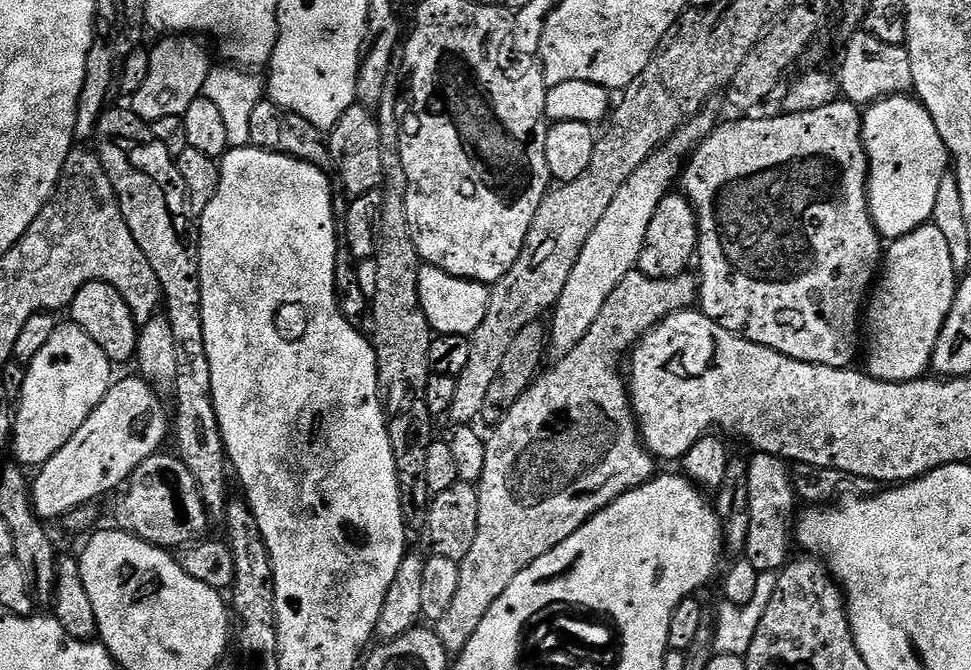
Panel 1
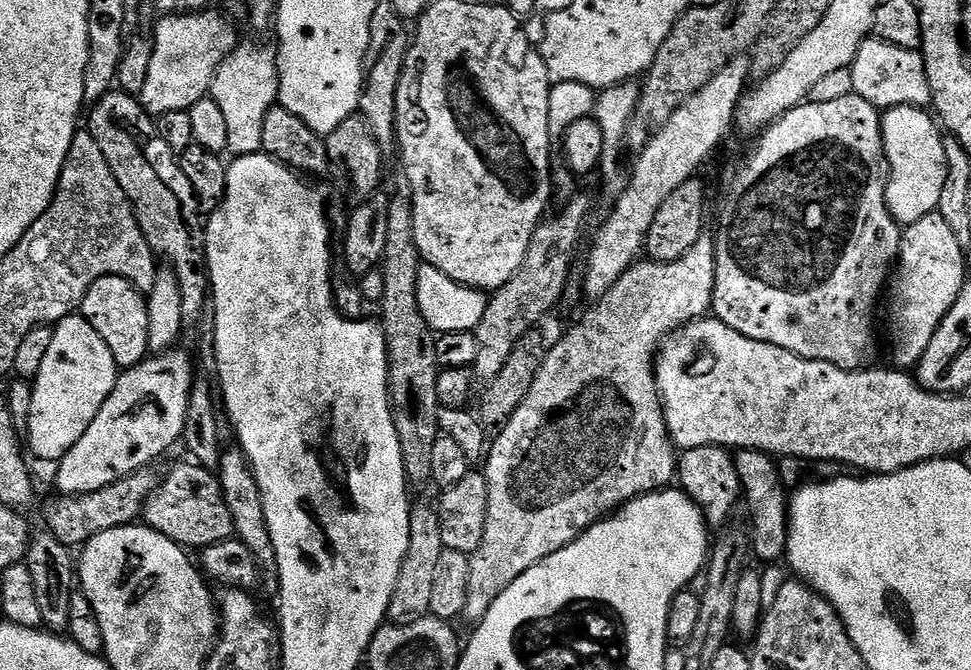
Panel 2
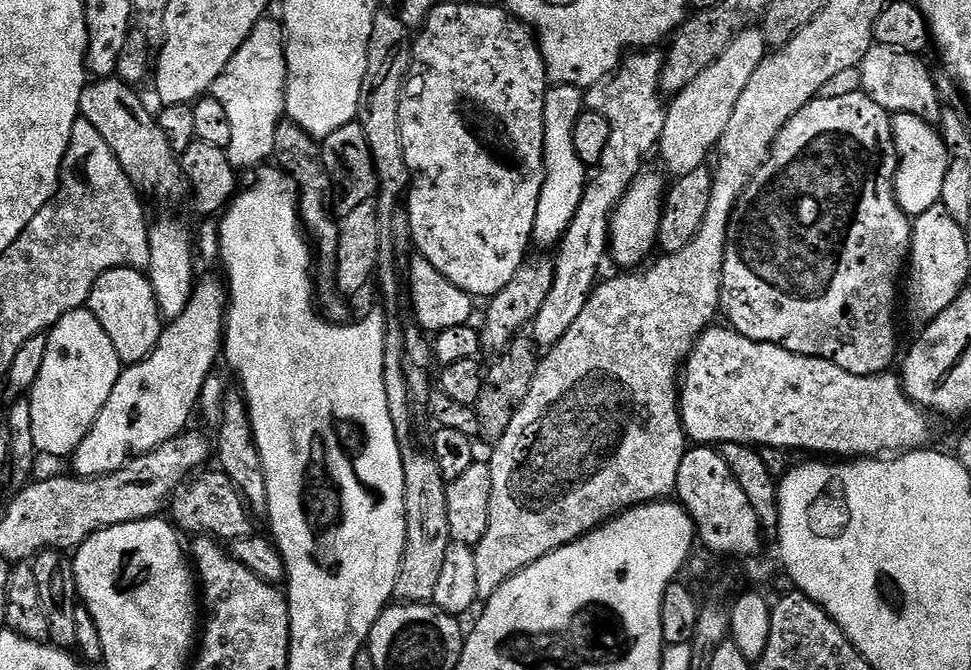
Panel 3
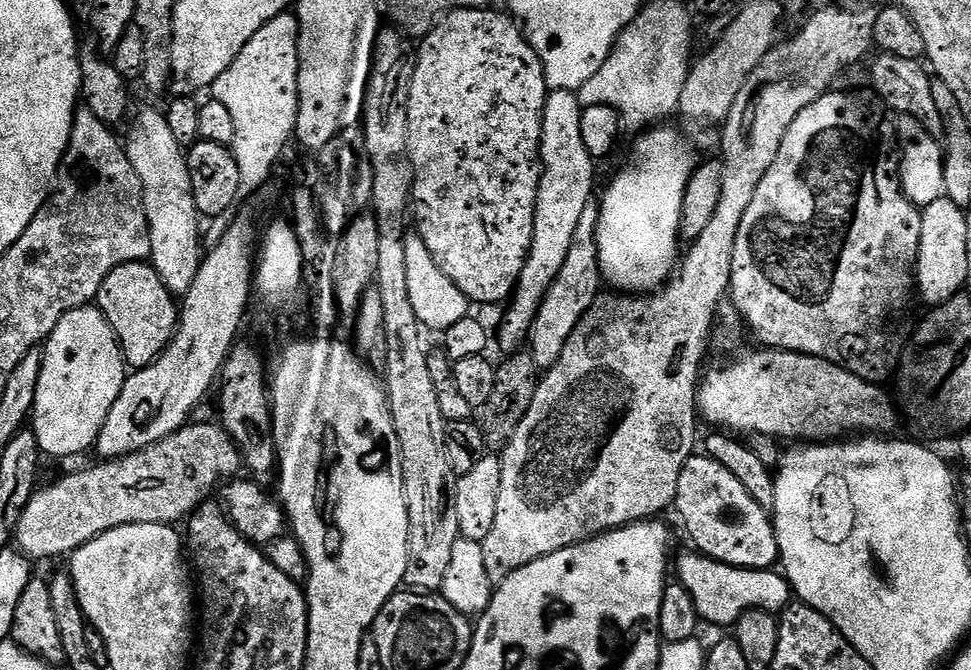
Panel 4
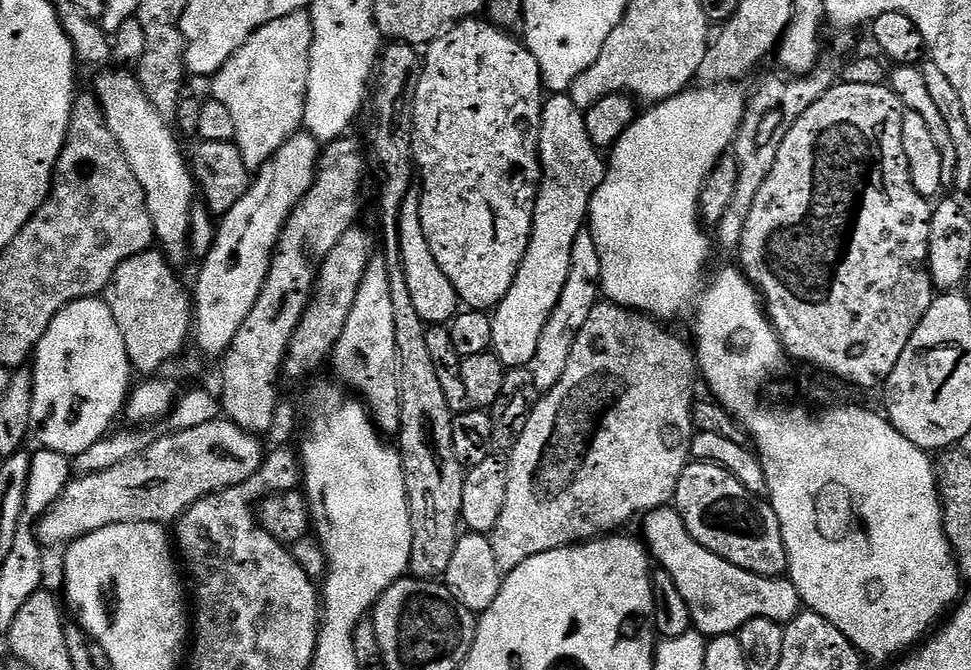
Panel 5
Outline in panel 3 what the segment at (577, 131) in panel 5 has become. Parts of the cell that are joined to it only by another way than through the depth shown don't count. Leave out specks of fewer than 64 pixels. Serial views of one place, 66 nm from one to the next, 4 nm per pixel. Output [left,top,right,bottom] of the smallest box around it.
[532,84,590,248]

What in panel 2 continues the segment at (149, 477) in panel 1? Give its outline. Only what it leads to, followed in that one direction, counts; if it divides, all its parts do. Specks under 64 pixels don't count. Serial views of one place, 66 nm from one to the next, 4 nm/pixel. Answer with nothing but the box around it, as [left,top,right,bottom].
[142,463,233,550]

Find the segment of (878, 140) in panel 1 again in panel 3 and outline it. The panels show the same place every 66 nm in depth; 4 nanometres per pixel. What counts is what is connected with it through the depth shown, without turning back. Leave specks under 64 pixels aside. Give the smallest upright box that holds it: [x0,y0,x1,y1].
[892,113,948,218]

